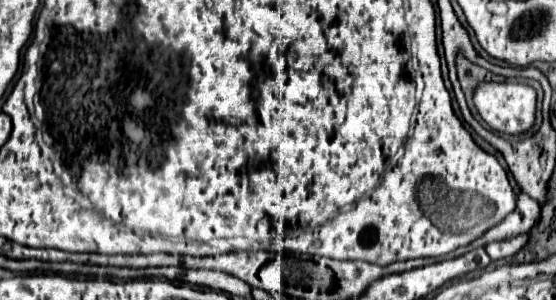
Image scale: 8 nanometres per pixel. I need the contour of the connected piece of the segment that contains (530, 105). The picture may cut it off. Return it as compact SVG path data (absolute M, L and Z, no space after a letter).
M480 82L474 88L474 106L484 118L484 122L508 136L520 136L534 128L536 122L536 90L528 84L516 84L516 82Z

